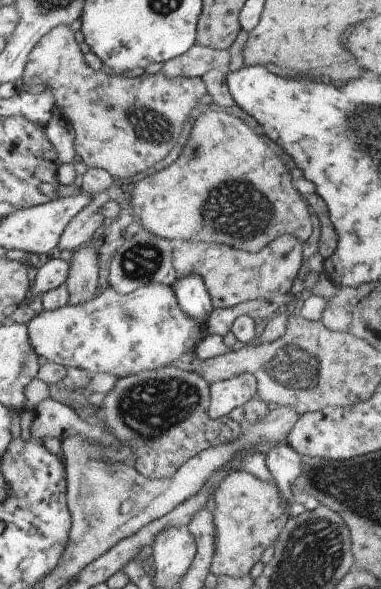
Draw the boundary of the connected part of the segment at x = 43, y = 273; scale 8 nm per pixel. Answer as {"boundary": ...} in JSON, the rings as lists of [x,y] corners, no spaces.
{"boundary":[[[47,259],[43,265],[35,269],[35,276],[30,282],[29,293],[26,296],[25,304],[33,299],[39,293],[43,295],[45,291],[55,289],[55,287],[62,286],[67,279],[67,269],[69,269],[69,262],[63,259]]]}

